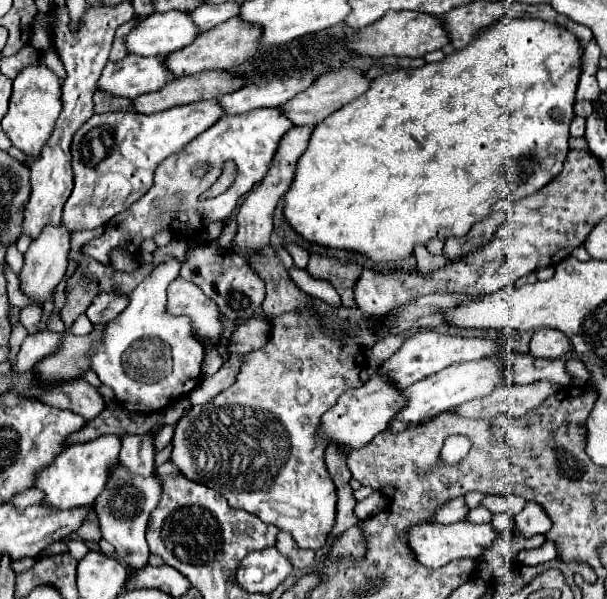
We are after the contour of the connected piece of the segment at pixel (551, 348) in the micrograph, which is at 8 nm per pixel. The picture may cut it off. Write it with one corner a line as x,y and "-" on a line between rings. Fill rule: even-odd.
542,328
534,332
530,340
530,352
536,358
560,358
570,350
570,340
564,332
556,328

